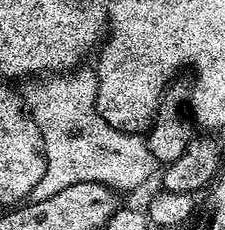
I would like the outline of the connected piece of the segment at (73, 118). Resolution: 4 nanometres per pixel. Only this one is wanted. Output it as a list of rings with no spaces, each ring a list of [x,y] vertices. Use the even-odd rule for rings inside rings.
[[[73,69],[66,76],[48,77],[43,80],[48,82],[41,83],[36,90],[26,91],[25,102],[31,111],[31,119],[37,124],[43,137],[43,151],[47,161],[45,176],[41,176],[37,188],[33,188],[31,193],[30,201],[32,202],[47,200],[70,185],[86,182],[105,185],[116,192],[135,190],[138,186],[145,185],[157,169],[155,157],[153,152],[149,152],[144,135],[117,132],[117,128],[109,128],[109,124],[105,124],[100,107],[97,105],[96,71],[83,69]]]

